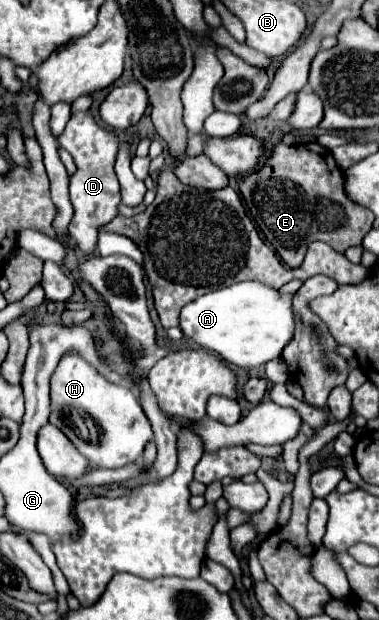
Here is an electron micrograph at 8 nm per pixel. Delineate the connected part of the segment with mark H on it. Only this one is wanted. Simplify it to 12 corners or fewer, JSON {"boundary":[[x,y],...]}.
{"boundary":[[81,356],[51,374],[49,422],[91,464],[139,460],[153,430]]}

